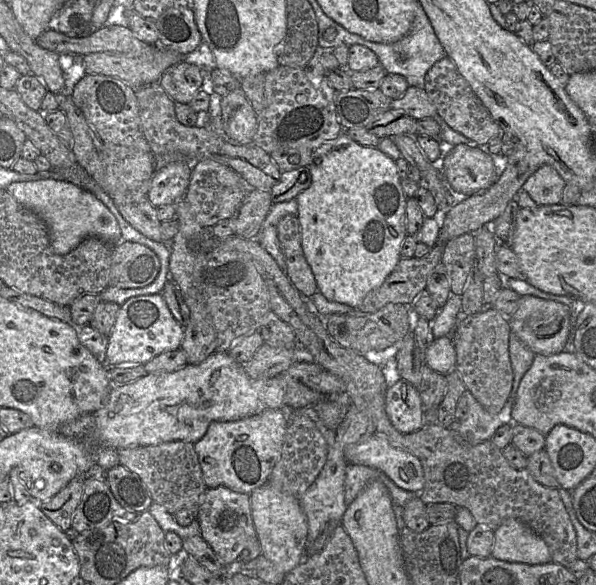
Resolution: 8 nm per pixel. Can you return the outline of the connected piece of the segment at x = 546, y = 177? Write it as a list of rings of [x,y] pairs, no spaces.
[[[541,166],[524,183],[526,191],[539,206],[560,204],[566,182],[555,168]]]

